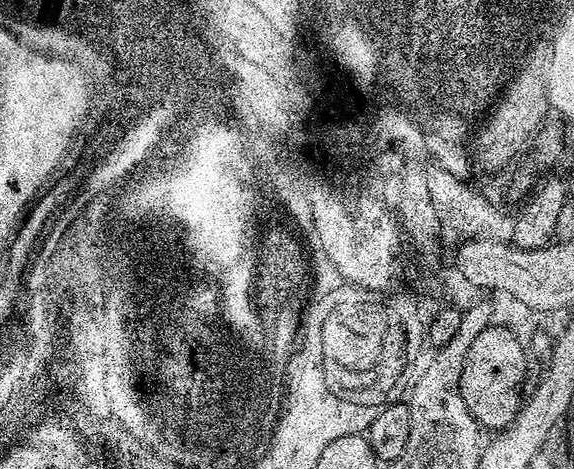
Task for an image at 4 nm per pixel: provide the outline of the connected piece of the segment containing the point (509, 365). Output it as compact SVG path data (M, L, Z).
M494 328L484 329L474 338L474 346L470 346L470 350L464 355L460 379L462 402L466 402L466 410L470 410L481 429L503 430L520 413L521 391L512 390L521 386L521 381L524 380L518 369L521 355L517 345L517 339L506 332L497 332Z

